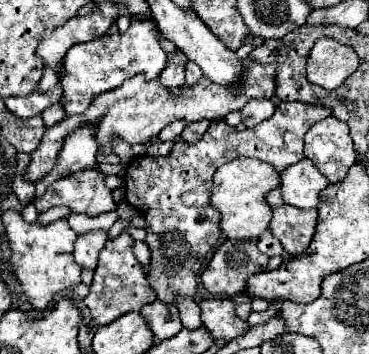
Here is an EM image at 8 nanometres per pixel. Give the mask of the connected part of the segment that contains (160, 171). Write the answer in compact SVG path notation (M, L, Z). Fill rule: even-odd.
M280 102L272 120L260 122L254 128L246 128L246 130L236 130L232 126L228 126L224 120L214 120L210 122L206 134L202 136L202 140L198 140L198 144L186 148L180 138L178 140L178 148L174 148L174 152L170 156L138 156L130 162L128 170L126 170L126 178L124 178L124 186L126 186L126 196L124 200L134 206L140 214L144 214L148 228L146 228L146 244L152 252L152 264L148 268L148 280L150 286L154 288L154 292L158 294L158 300L166 300L166 304L174 304L174 296L176 294L186 294L186 296L194 296L196 294L196 286L198 286L198 274L200 268L204 264L204 258L208 254L208 250L212 246L216 246L218 238L220 238L220 212L210 204L210 192L212 192L212 176L214 172L234 160L234 158L258 158L264 160L268 164L272 164L274 168L278 168L280 172L292 164L296 164L298 160L304 158L302 146L304 146L304 134L310 130L312 124L316 124L318 120L328 118L332 112L330 108L322 106L322 104L302 104L302 102Z

